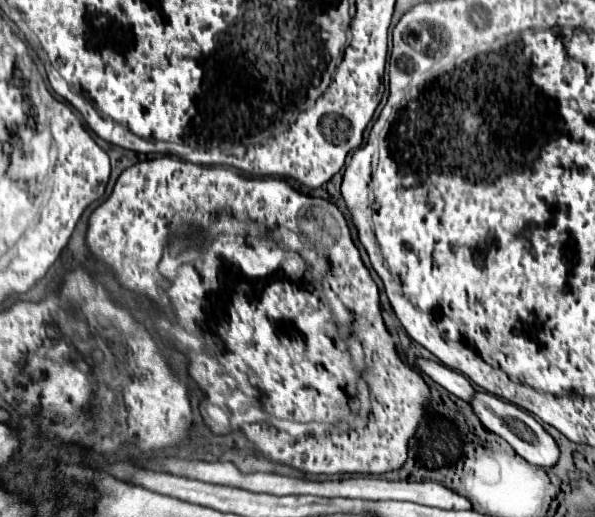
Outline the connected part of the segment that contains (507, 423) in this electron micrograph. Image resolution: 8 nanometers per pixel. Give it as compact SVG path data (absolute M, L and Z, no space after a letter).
M477 391L473 395L473 399L469 401L473 413L479 417L481 425L485 425L485 429L493 431L495 435L503 437L525 461L529 461L531 465L539 465L539 467L551 467L557 463L559 459L559 449L557 449L557 443L553 441L553 437L541 427L541 423L527 411L515 407L513 403L509 401L503 401L495 395L489 395L489 393L483 393L483 391Z

